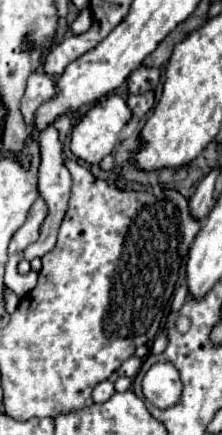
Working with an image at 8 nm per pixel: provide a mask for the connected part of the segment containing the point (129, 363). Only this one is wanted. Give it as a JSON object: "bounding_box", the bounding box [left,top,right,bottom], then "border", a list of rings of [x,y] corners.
{"bounding_box":[119,357,141,377],"border":[[[129,357],[121,367],[119,367],[119,375],[125,375],[125,377],[135,377],[137,375],[137,371],[139,371],[139,367],[141,367],[141,359],[139,357]]]}

